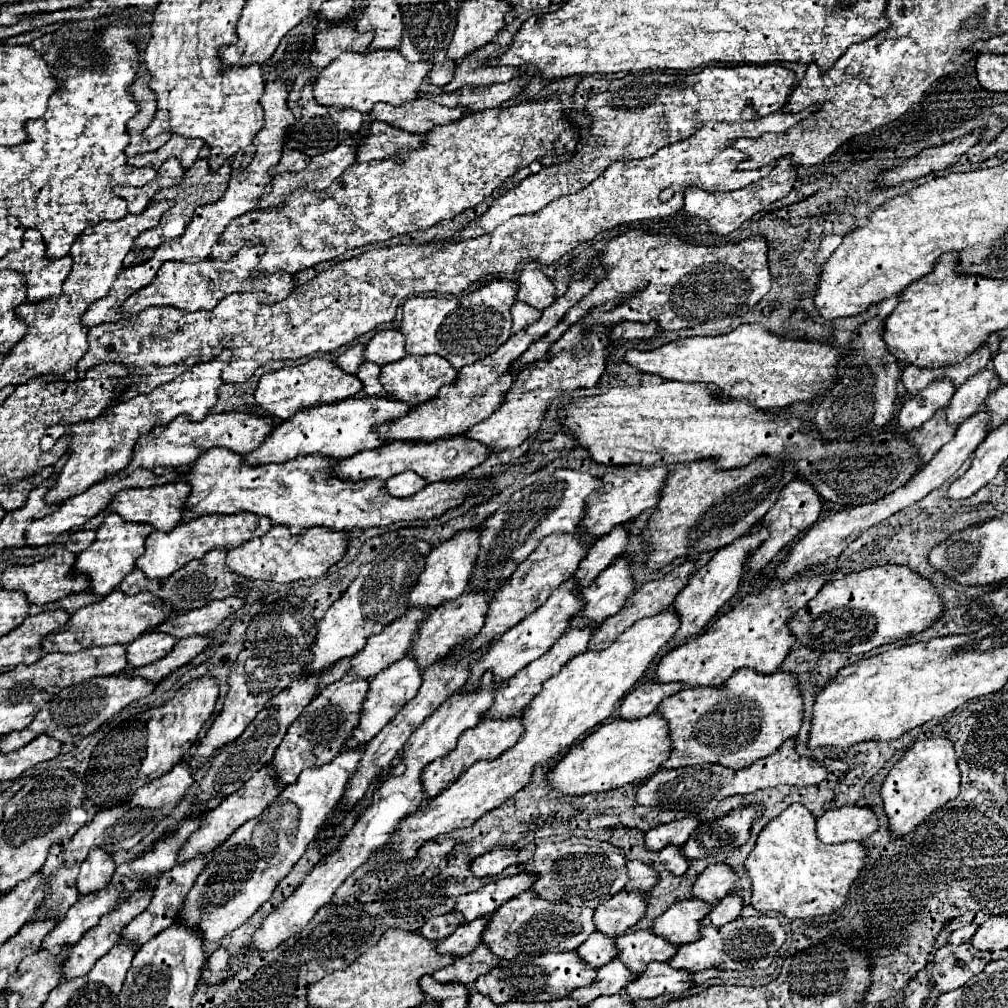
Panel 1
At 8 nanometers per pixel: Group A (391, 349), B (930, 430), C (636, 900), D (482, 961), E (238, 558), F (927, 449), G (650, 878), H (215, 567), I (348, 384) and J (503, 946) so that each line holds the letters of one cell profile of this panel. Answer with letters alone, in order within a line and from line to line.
A
B F
C
D
E
G
H
I
J

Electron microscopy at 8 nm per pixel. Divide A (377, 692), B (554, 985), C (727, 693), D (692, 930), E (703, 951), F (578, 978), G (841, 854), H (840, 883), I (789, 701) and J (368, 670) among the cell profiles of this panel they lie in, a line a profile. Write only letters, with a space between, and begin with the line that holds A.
A
B F
C I
D
E
G H
J

